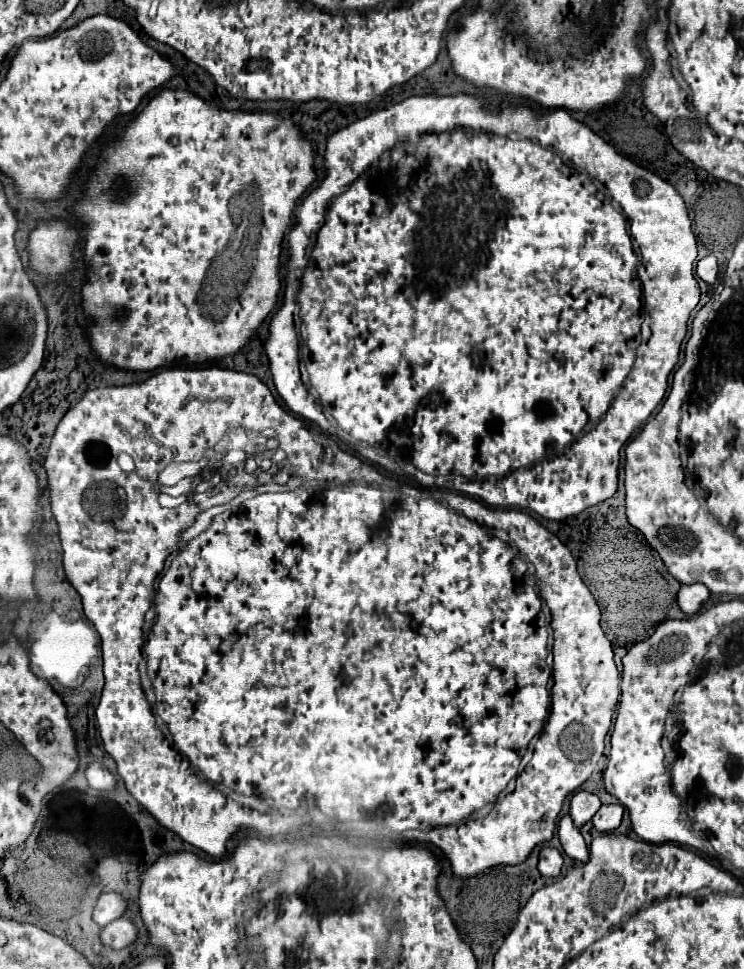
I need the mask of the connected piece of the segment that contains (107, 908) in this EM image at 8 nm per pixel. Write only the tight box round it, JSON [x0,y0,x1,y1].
[94,892,126,926]

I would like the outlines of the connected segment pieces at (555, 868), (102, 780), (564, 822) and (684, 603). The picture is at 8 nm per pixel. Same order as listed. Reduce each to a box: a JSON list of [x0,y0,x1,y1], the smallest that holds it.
[[538,848,562,878],[86,762,116,790],[558,814,588,862],[678,584,710,614]]

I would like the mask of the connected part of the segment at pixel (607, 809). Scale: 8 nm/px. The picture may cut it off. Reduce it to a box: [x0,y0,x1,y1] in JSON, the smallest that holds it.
[594,804,622,834]

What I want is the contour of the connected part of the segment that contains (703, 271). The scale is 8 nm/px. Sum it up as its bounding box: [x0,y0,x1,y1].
[696,256,718,284]

